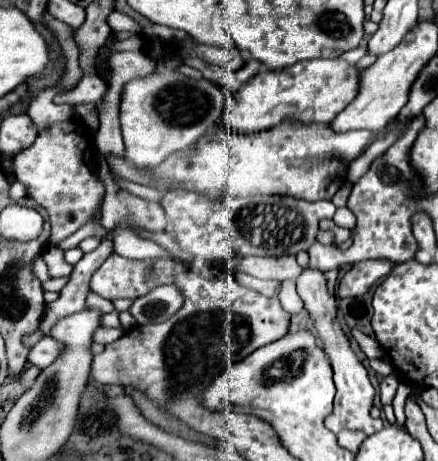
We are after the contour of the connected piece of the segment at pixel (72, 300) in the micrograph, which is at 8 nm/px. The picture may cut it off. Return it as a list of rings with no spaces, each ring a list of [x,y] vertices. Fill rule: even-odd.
[[[110,231],[100,245],[92,252],[84,254],[81,260],[74,266],[70,281],[60,291],[60,297],[46,305],[40,329],[48,335],[50,327],[64,315],[82,311],[86,305],[86,295],[90,291],[88,283],[90,277],[102,263],[114,252],[114,231]]]

